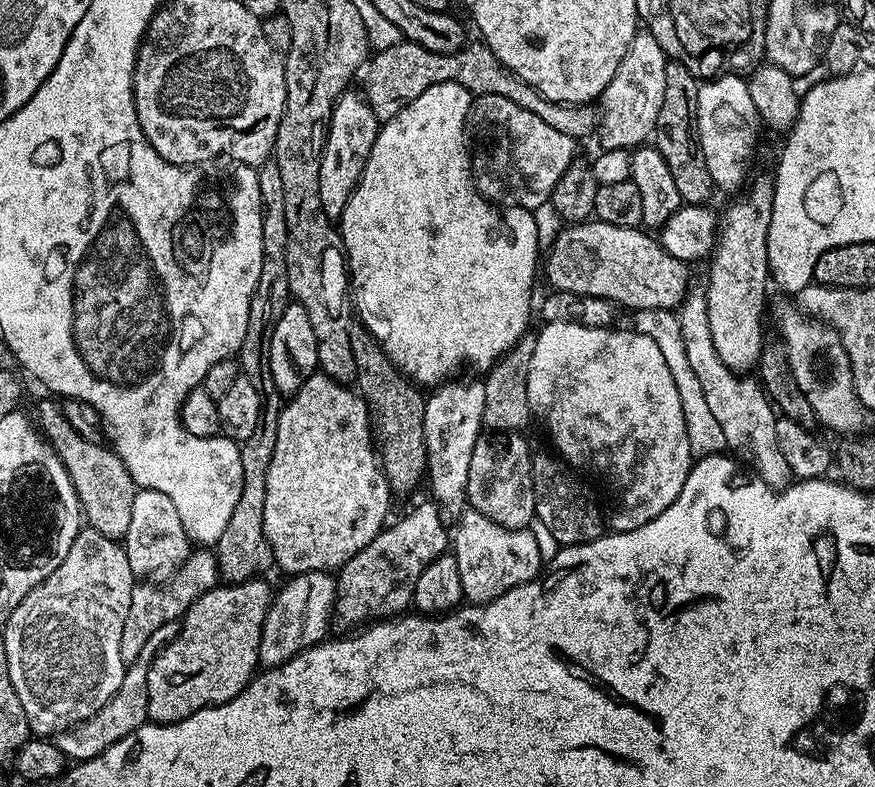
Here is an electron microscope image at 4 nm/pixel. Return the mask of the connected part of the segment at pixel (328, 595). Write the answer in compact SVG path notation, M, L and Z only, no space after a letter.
M298 572L285 580L262 622L260 664L264 668L277 668L302 650L313 648L329 635L328 623L334 620L336 576L332 572Z

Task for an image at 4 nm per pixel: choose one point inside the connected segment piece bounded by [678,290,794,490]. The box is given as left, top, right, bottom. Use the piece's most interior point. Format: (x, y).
(748, 418)

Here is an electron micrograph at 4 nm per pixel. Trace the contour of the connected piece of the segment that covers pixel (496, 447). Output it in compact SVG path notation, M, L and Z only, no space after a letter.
M481 431L478 442L474 442L474 454L470 458L468 471L467 507L480 514L486 514L490 522L507 528L527 528L528 523L536 518L536 491L532 477L533 445L528 445L527 435L519 432Z

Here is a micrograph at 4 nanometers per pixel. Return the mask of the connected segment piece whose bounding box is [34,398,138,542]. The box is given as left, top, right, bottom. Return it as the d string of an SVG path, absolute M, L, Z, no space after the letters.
M56 398L48 399L52 400L42 401L34 411L34 416L38 421L39 431L51 444L74 486L87 527L98 530L98 534L106 534L106 538L111 540L123 541L126 530L130 530L132 507L138 491L130 470L111 447L82 438L82 434L78 434L78 430L70 426L61 401Z

